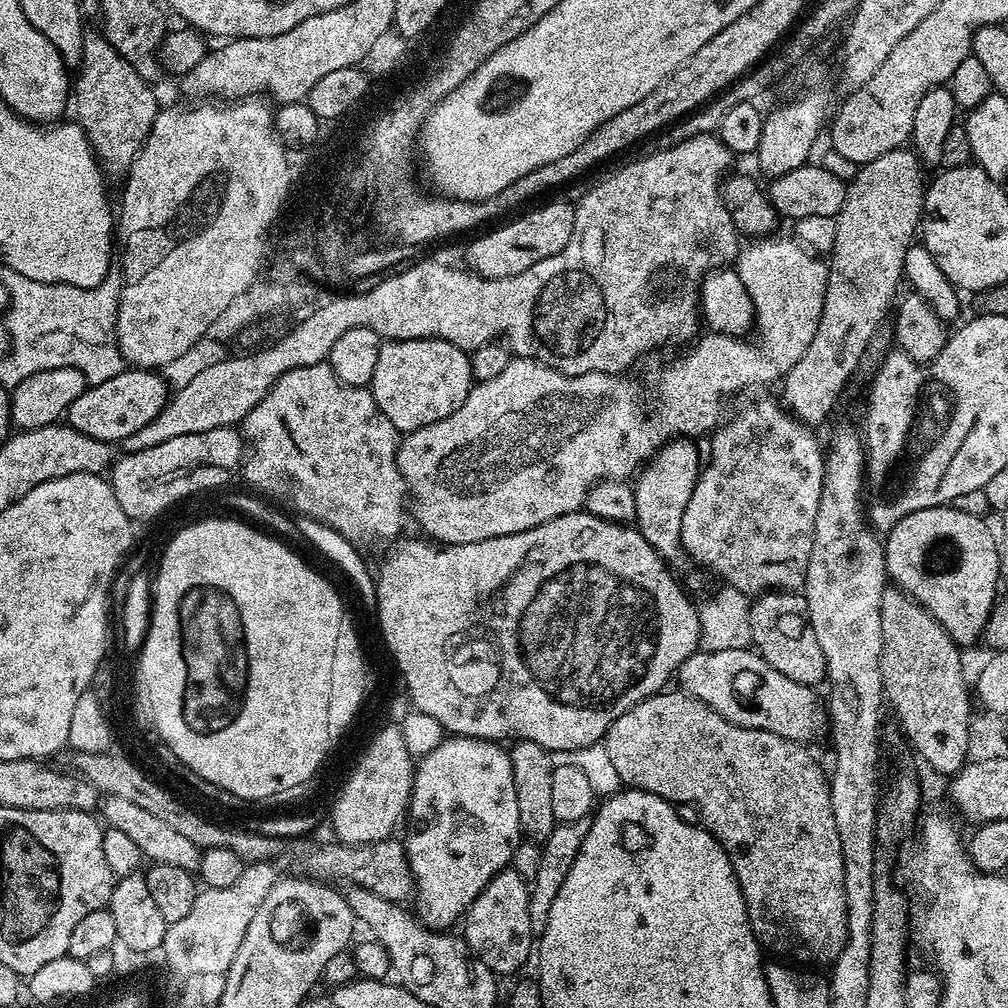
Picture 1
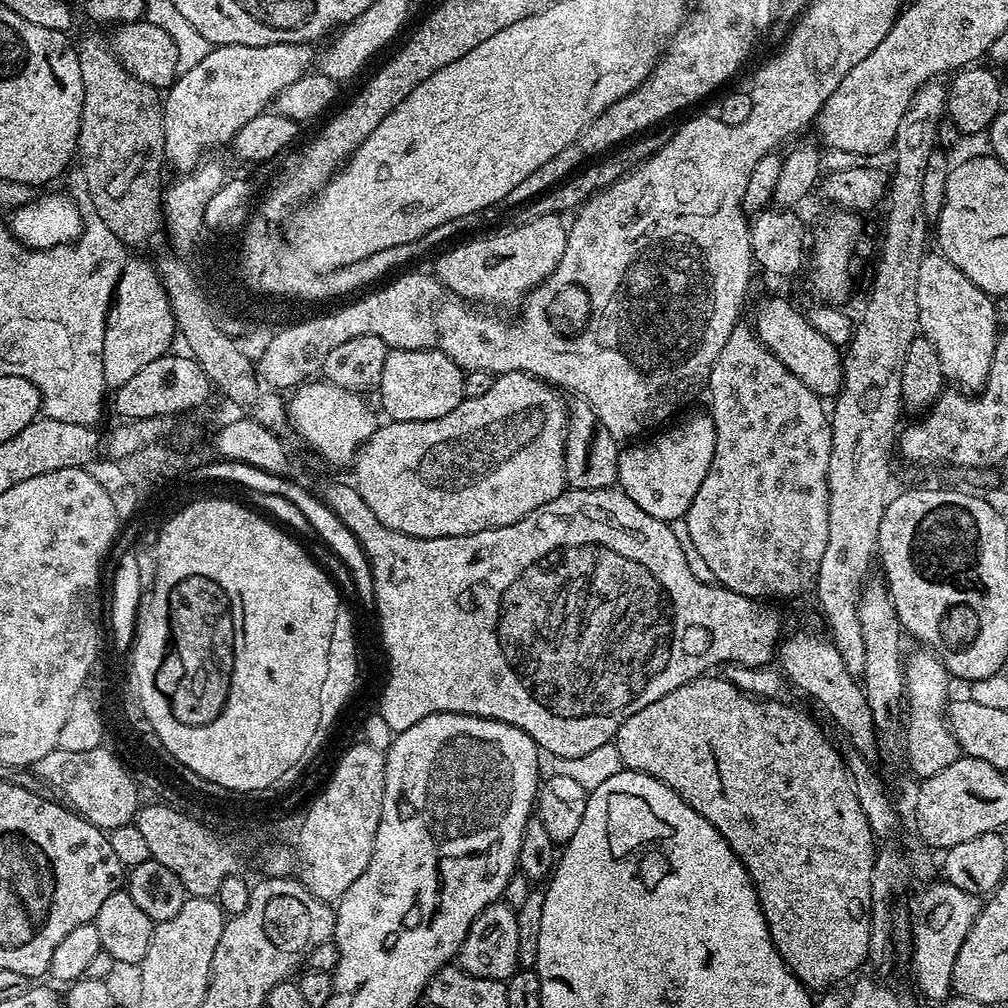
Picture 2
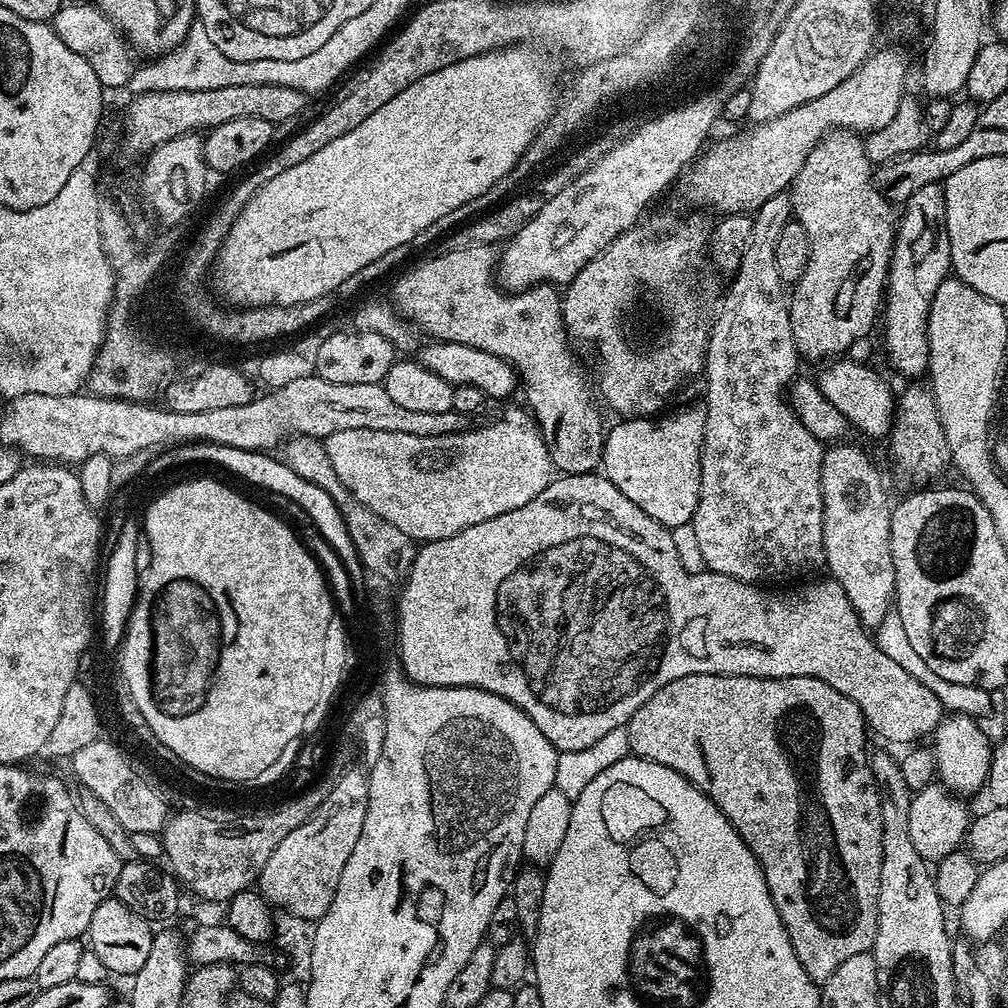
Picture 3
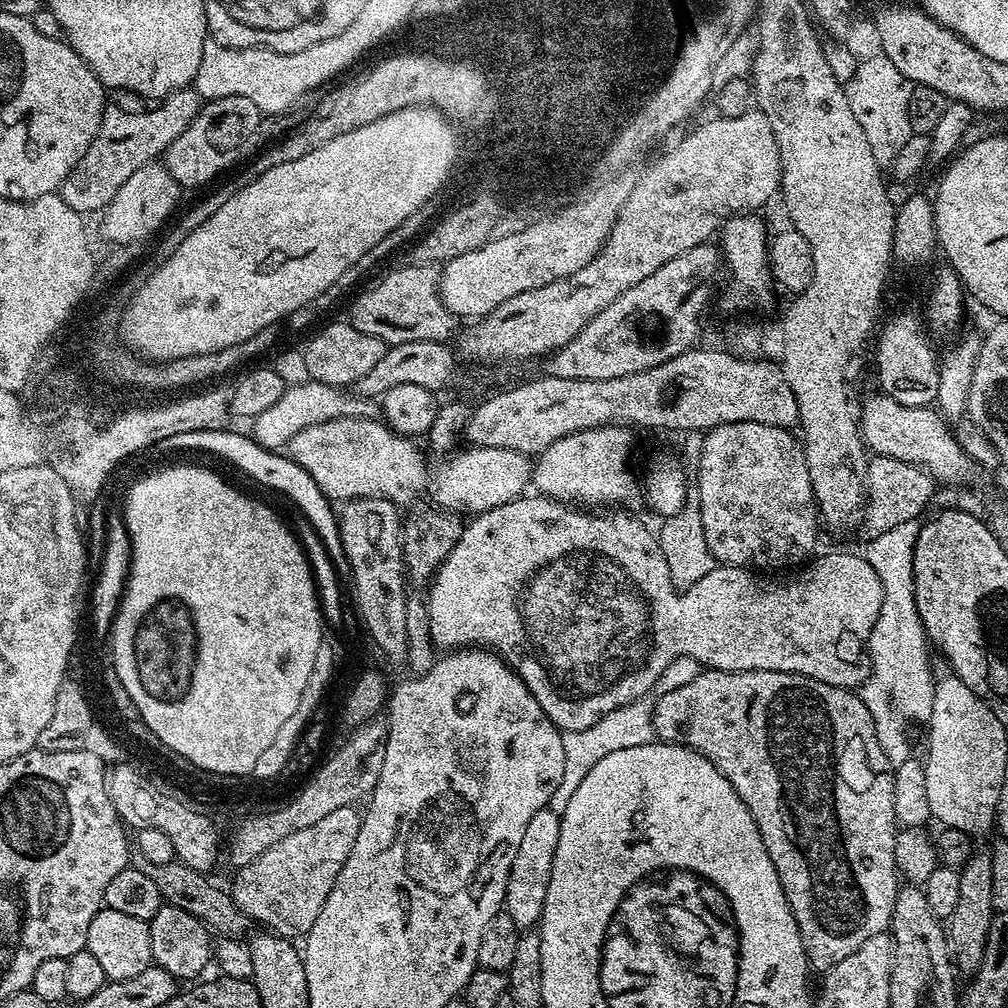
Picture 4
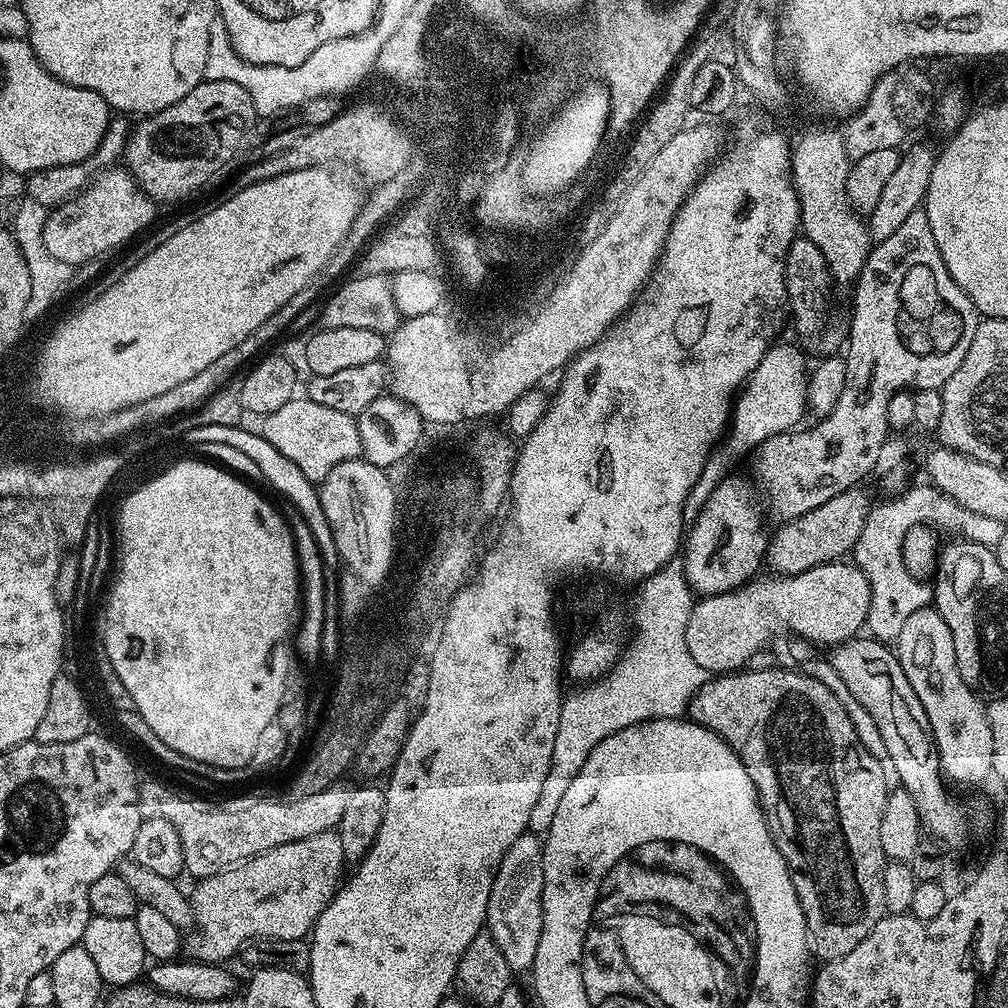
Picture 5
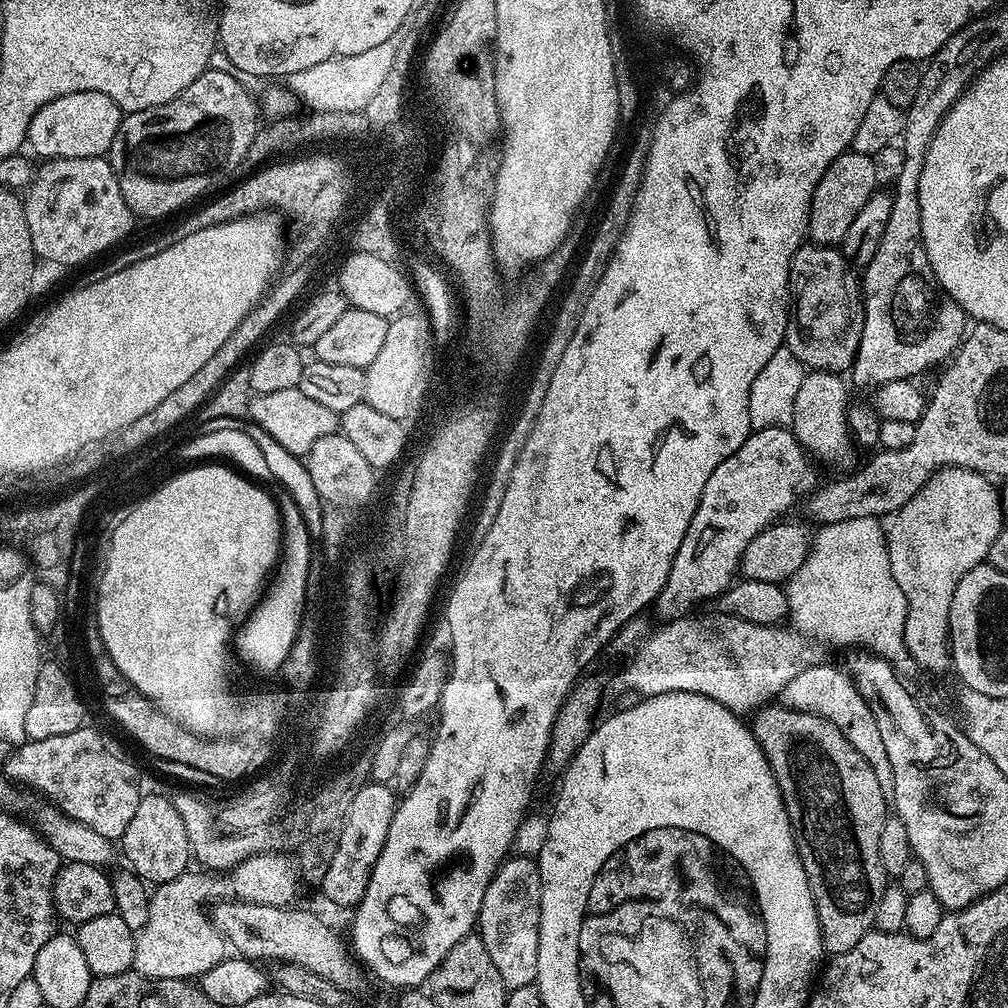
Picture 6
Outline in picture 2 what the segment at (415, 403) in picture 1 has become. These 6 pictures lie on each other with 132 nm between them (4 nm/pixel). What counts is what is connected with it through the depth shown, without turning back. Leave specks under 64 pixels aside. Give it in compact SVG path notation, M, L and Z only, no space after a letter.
M393 348L386 358L386 366L382 366L382 378L378 395L380 404L389 421L405 420L406 422L426 422L430 418L442 418L454 410L465 400L464 377L466 373L463 368L458 367L446 354L435 352L435 350L402 350Z

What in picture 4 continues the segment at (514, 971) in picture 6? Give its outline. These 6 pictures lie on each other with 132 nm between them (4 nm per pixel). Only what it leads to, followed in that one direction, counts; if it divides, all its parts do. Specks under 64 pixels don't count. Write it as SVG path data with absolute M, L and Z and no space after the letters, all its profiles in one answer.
M551 807L543 808L534 814L534 818L530 818L526 831L522 833L522 842L518 842L506 882L503 911L514 918L517 928L521 930L532 930L539 925L542 906L546 902L546 886L550 882L554 850L558 850L559 829L560 813L553 812Z

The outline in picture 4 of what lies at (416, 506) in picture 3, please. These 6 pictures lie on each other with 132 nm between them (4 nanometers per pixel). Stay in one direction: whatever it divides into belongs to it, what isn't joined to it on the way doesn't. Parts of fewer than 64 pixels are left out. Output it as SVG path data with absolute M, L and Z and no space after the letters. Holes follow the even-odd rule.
M334 418L300 430L286 445L286 452L333 502L380 497L404 506L416 502L411 500L428 488L428 464L416 444L415 439L397 436L376 418ZM465 447L445 462L436 478L441 505L458 514L479 514L525 495L529 487L533 461L518 450Z

